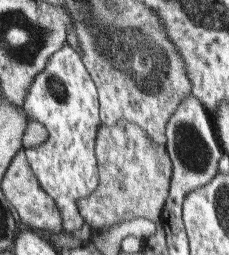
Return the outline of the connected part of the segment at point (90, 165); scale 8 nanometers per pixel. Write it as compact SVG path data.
M67 41L48 58L46 67L34 78L24 100L23 111L32 122L41 123L48 132L44 143L24 151L30 171L42 191L54 198L59 207L63 231L78 231L86 222L80 215L77 201L90 196L98 188L99 173L94 149L102 123L97 87L81 56Z

